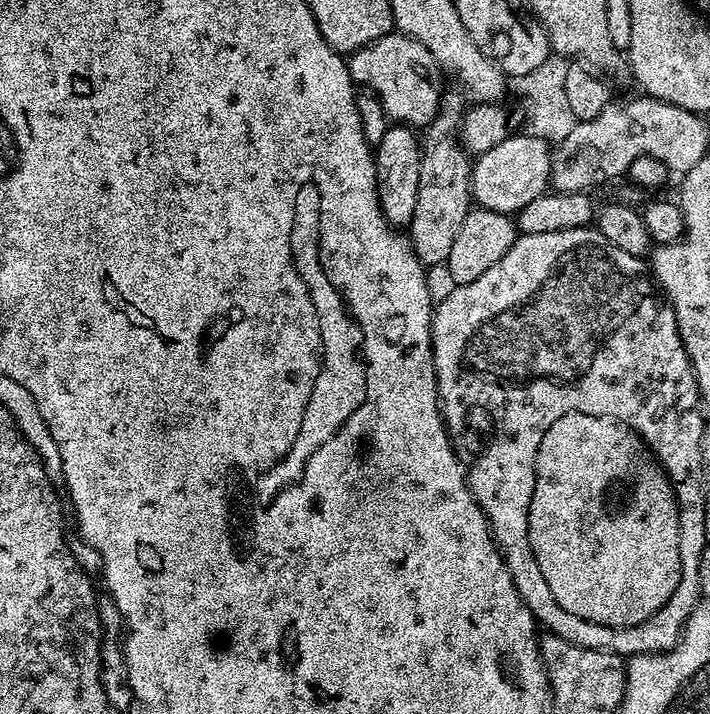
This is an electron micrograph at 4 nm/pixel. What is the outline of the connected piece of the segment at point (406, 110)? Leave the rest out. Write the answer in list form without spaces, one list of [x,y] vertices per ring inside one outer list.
[[[389,34],[351,53],[347,61],[353,81],[357,85],[365,84],[380,99],[389,121],[406,124],[416,130],[432,123],[442,94],[432,81],[434,61],[422,42],[403,34]]]

